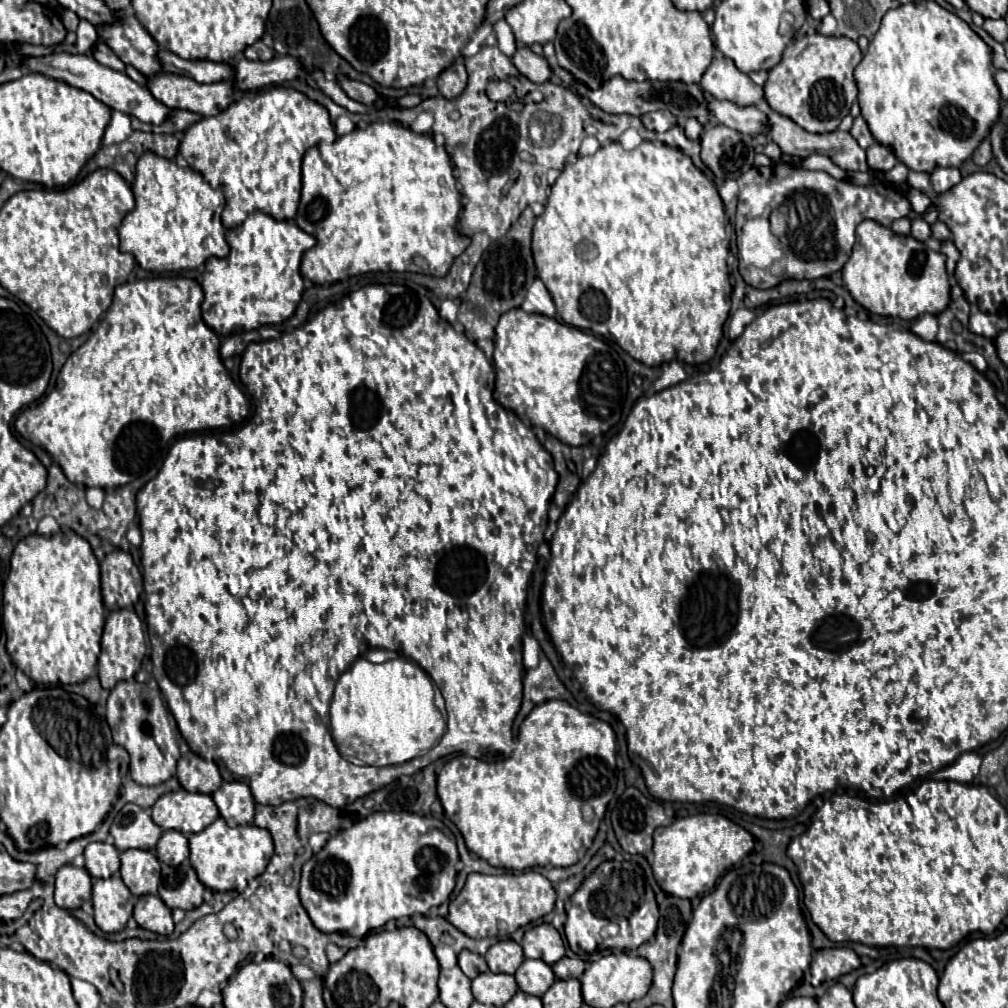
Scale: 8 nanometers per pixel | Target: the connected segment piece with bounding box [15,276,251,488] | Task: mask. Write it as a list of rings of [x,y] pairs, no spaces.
[[[159,276],[159,278],[145,278],[145,280],[135,280],[135,282],[125,282],[121,286],[115,288],[115,298],[111,308],[105,312],[103,320],[99,322],[99,328],[91,334],[91,338],[77,348],[65,362],[65,366],[59,372],[59,386],[57,390],[51,390],[49,396],[45,396],[43,400],[35,402],[33,408],[27,406],[15,420],[15,428],[17,432],[27,440],[31,440],[33,444],[45,448],[53,460],[57,460],[57,464],[61,464],[65,476],[73,482],[73,484],[83,484],[85,488],[89,486],[99,486],[99,488],[111,488],[111,486],[123,486],[143,474],[155,474],[159,472],[165,456],[167,456],[167,446],[171,444],[173,438],[187,434],[187,432],[199,432],[199,430],[209,430],[209,428],[227,428],[231,424],[237,424],[241,420],[245,420],[251,412],[251,404],[247,400],[247,396],[235,386],[235,382],[231,380],[231,376],[227,374],[221,356],[219,356],[219,348],[221,348],[221,340],[219,336],[209,330],[209,326],[201,320],[201,302],[203,302],[203,288],[197,280],[191,278],[183,278],[183,276]]]

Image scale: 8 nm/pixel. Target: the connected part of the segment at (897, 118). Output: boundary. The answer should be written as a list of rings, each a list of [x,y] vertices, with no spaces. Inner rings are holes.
[[[909,2],[909,4],[903,4],[899,8],[889,10],[883,16],[877,34],[867,48],[867,56],[863,56],[861,64],[857,66],[855,80],[857,80],[857,86],[859,86],[861,114],[867,120],[873,138],[881,144],[893,146],[897,160],[901,160],[907,168],[913,168],[917,172],[931,172],[935,166],[959,166],[965,158],[971,156],[971,152],[987,136],[989,124],[993,124],[993,120],[997,120],[997,112],[999,112],[999,106],[1001,106],[999,104],[1001,96],[997,92],[997,84],[995,84],[993,74],[991,74],[991,48],[969,28],[967,22],[963,22],[957,14],[941,8],[937,2]]]

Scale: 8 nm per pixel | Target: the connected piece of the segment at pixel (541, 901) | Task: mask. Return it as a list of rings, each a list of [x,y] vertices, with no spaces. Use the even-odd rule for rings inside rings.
[[[523,872],[523,874],[501,874],[501,876],[487,876],[487,874],[469,874],[465,888],[461,894],[451,900],[447,920],[471,938],[485,938],[499,936],[499,922],[507,924],[507,934],[515,932],[517,928],[549,914],[555,906],[557,894],[551,882],[537,874],[537,872]]]

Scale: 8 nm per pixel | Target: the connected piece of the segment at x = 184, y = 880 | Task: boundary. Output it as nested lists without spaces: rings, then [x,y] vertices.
[[[185,860],[179,866],[163,864],[159,896],[161,896],[161,900],[165,900],[165,904],[169,908],[193,910],[193,908],[201,906],[203,890],[205,890],[205,886],[199,882],[189,860]]]

